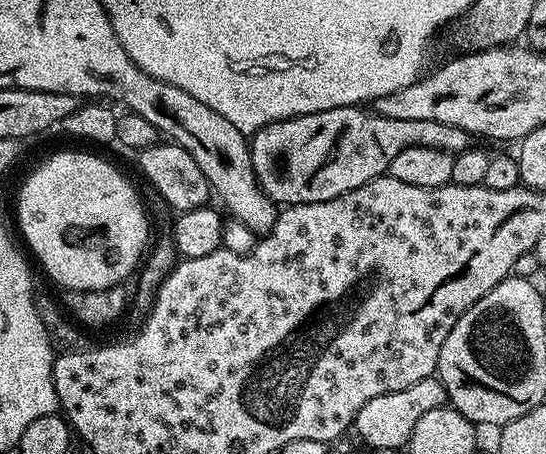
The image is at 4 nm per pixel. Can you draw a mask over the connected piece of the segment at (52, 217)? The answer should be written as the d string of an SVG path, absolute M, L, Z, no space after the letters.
M70 149L52 154L27 175L18 193L18 225L26 240L25 248L32 257L34 252L33 260L38 260L43 271L66 291L100 291L123 284L126 276L139 268L152 241L152 222L133 183L112 162L94 153L73 153Z

